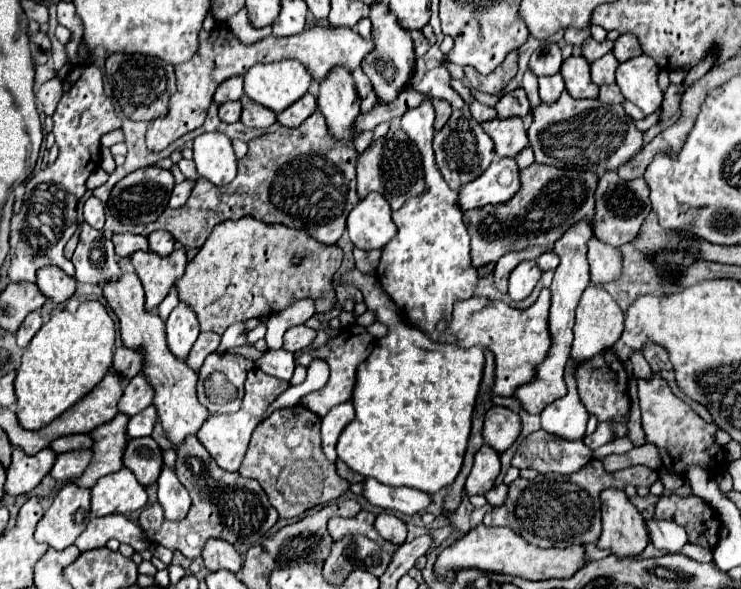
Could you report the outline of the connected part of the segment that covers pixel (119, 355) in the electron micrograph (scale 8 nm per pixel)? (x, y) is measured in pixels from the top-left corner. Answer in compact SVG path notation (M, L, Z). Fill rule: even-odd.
M118 347L114 353L114 369L126 377L134 377L134 373L140 373L144 367L144 353L142 349L128 349L128 347Z

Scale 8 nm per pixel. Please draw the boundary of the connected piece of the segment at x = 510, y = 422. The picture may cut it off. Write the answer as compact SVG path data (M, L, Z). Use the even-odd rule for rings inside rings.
M492 407L484 415L484 443L496 449L498 453L504 453L520 435L522 431L522 421L520 415L514 413L508 407Z

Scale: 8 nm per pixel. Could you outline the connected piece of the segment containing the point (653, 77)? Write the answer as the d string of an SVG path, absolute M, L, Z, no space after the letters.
M646 55L620 63L616 69L616 83L622 95L640 107L644 115L650 115L662 103L664 95L658 87L658 73L658 65Z

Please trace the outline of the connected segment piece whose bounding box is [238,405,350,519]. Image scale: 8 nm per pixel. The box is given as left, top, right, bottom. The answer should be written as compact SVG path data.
M302 405L278 409L258 425L238 473L256 479L272 507L276 507L278 515L284 519L298 517L310 507L330 503L350 489L350 483L338 477L336 465L326 461L320 449L320 417Z

